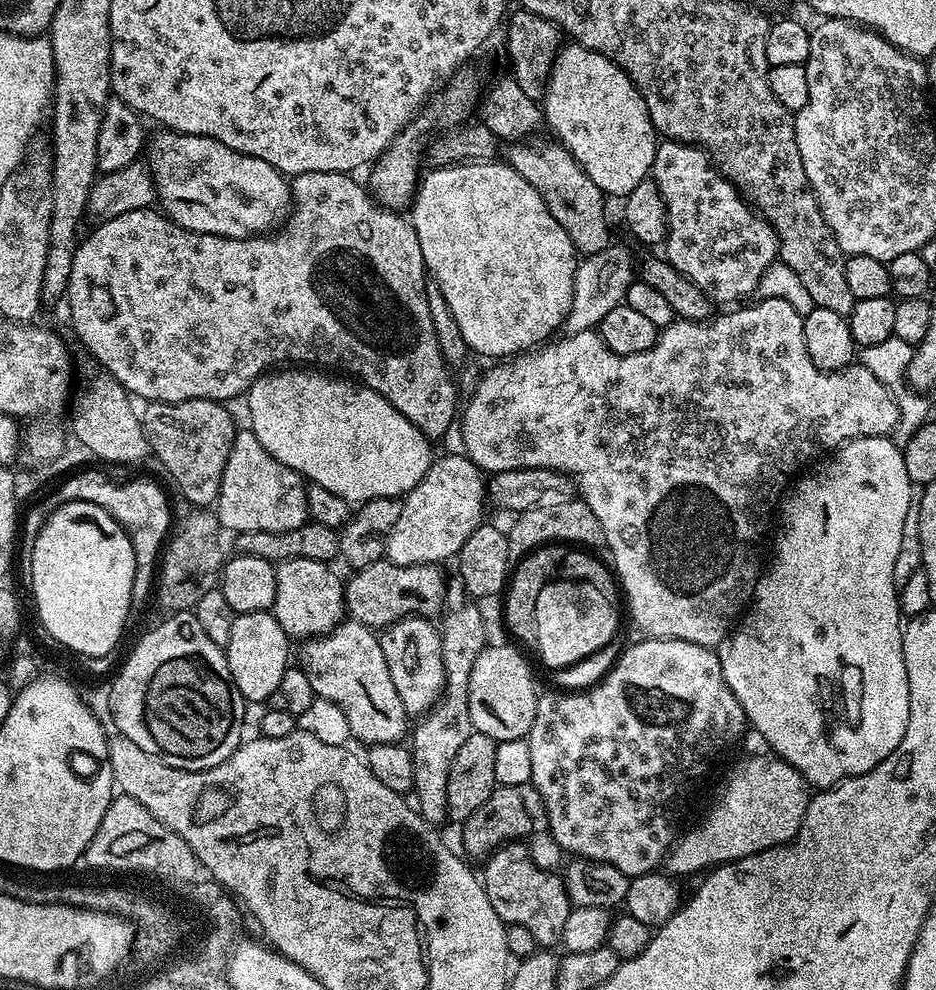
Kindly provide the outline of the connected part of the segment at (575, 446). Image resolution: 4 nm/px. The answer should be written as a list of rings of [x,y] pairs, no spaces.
[[[760,298],[757,304],[752,304],[749,308],[737,307],[735,310],[728,310],[725,316],[717,315],[715,318],[709,318],[703,322],[699,320],[682,320],[675,319],[671,326],[663,329],[657,335],[654,346],[650,350],[642,350],[642,354],[614,354],[614,350],[610,350],[606,346],[606,342],[600,337],[599,331],[591,330],[587,332],[573,332],[564,334],[557,344],[548,342],[539,350],[529,351],[527,354],[520,354],[511,362],[500,362],[497,368],[492,368],[480,381],[476,384],[476,389],[472,392],[472,397],[468,400],[468,405],[463,405],[462,419],[460,424],[460,436],[464,439],[463,451],[469,460],[475,462],[480,467],[480,471],[485,474],[495,474],[502,471],[518,470],[519,468],[549,468],[552,471],[563,472],[571,477],[575,483],[575,491],[581,500],[586,502],[587,506],[593,510],[594,515],[598,518],[599,525],[605,535],[605,545],[607,550],[612,551],[611,567],[614,569],[619,587],[622,589],[622,596],[628,599],[628,612],[632,615],[632,620],[641,628],[643,635],[648,638],[657,640],[685,640],[686,642],[694,642],[703,648],[715,649],[723,640],[728,637],[729,632],[733,631],[734,625],[743,617],[747,607],[752,603],[756,594],[756,582],[762,575],[762,560],[760,564],[760,547],[764,544],[764,535],[768,532],[768,523],[773,523],[774,513],[777,511],[778,505],[785,495],[786,489],[793,483],[794,477],[805,467],[803,466],[807,460],[819,461],[825,454],[831,454],[850,440],[857,440],[863,436],[888,436],[895,430],[900,422],[900,411],[896,405],[892,392],[886,390],[886,386],[882,386],[882,382],[878,382],[878,378],[874,378],[874,374],[870,374],[870,370],[866,370],[858,362],[853,362],[846,368],[841,368],[838,372],[823,372],[818,370],[818,366],[814,366],[814,358],[810,358],[810,350],[806,350],[806,334],[804,333],[804,316],[798,310],[794,310],[794,306],[790,306],[790,302],[786,302],[782,298]]]

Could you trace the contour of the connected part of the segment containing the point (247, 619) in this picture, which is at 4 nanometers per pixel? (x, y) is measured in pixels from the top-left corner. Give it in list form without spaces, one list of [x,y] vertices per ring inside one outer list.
[[[271,611],[242,612],[234,618],[234,626],[230,626],[230,642],[226,649],[230,674],[234,678],[234,686],[243,694],[245,701],[256,704],[271,701],[274,690],[278,690],[278,682],[282,682],[282,674],[290,667],[288,660],[288,644],[290,638],[282,630]]]

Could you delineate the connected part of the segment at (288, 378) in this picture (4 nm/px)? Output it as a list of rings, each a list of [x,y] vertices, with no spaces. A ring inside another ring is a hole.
[[[304,366],[289,368],[292,368],[289,372],[272,370],[260,376],[246,393],[248,420],[252,423],[250,431],[271,456],[290,466],[290,470],[303,476],[305,481],[330,490],[330,494],[338,494],[338,498],[350,506],[359,506],[374,498],[400,498],[422,482],[434,459],[428,445],[431,444],[429,437],[420,433],[401,412],[394,410],[385,396],[340,374],[309,370]]]

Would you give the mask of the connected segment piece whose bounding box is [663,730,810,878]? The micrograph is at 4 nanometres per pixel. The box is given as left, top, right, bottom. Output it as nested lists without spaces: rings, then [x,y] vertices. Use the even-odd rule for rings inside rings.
[[[745,731],[743,744],[744,753],[737,758],[712,809],[689,832],[681,831],[668,849],[663,867],[673,877],[703,873],[767,848],[777,848],[780,844],[795,840],[799,834],[810,799],[808,781],[773,750],[760,732]]]

